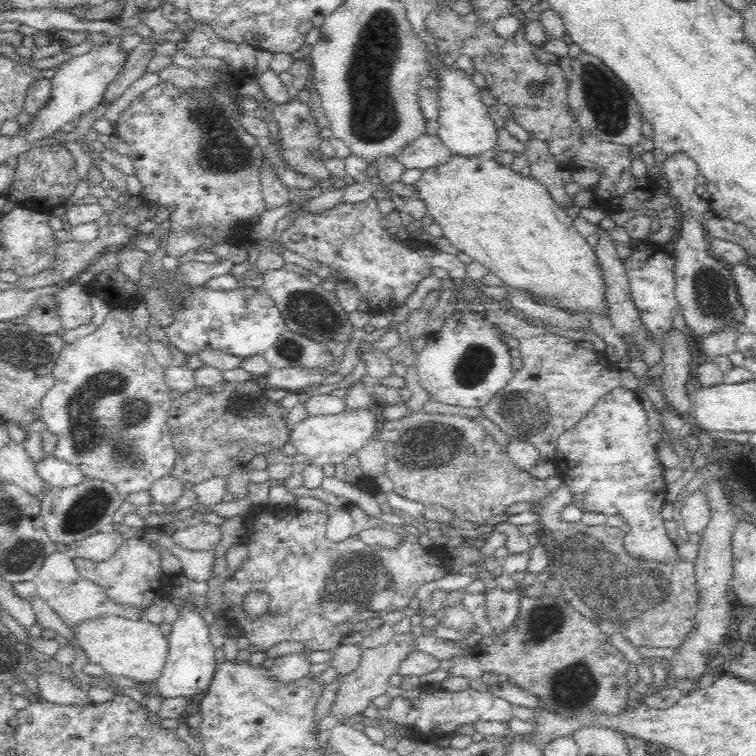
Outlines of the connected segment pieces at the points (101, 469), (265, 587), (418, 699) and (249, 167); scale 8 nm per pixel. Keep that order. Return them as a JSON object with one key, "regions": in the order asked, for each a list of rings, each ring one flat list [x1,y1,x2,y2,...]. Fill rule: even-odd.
{"regions":[[[126,305,110,306,110,311,106,315,104,322,94,332,90,332,90,334,86,334,81,338,76,338,71,342,63,343,58,356,54,359,54,364,51,366,53,387,42,398,41,412,39,413,39,419,46,423,47,430,54,434,55,437,55,446,51,450,51,457,78,468,85,478,102,480,107,484,112,484,123,498,127,494,132,494,132,492,149,490,156,480,171,476,177,459,177,450,174,449,169,430,169,412,174,393,170,390,169,384,166,383,166,368,156,362,155,356,150,352,146,343,141,342,137,336,132,336,130,333,131,326,132,320]],[[256,506,256,514,250,514,250,520,252,520,252,536,248,538,248,542,244,542,246,548,248,548,248,554,244,558,244,563,235,572,233,576,228,576,227,580,222,585,222,590,224,592,224,599,222,604,222,614,224,618,229,622,229,624,234,624,240,626,245,635,249,638,250,644,256,646,257,650,266,651,272,646,280,643,283,640,295,640,304,644,304,650,328,650,335,648,340,645,340,638,344,637,346,634,350,633,352,626,357,622,362,622,362,620,368,620,368,618,383,618,388,614,388,612,394,612,394,610,401,610,409,606,409,596,416,593,418,588,426,584,426,582,438,580,442,575,440,562,442,561,442,556,432,556,430,552,425,551,416,539,410,535,401,532,401,530,396,529,396,533,400,533,400,539,394,544,394,548,374,548,368,546,357,533,342,540,342,542,331,541,326,538,326,527,328,514,326,510,280,510,280,508,258,508],[252,592,259,592,260,594,265,594,268,596,267,603,265,604,265,610,261,615,250,615,246,611,246,596,252,594]],[[420,685,410,690,402,689,398,696,388,702,386,708,376,708,376,714,404,724,409,729,415,729,422,736,428,736,426,739,434,739,437,735,454,731,458,725,472,724,477,720,496,721,508,725,513,719,513,704,500,697,494,698,486,691,479,691,477,686,458,692,448,692,428,690]],[[158,83,136,96,116,120,115,134,128,144,127,156,133,165,134,175,142,185,142,194,139,196,149,207,170,208,167,225,172,229,172,234,168,235,166,246,162,248,166,256,178,259,189,250,208,252,206,248,222,242,232,243,237,249,243,245,248,246,245,241,246,222,252,216,259,217,266,210,259,181,264,161,262,149,258,146,255,136,240,128,235,119,235,111,230,97,225,94,225,88,216,92,181,96,171,86],[196,224,224,225,228,234,220,242,211,242,199,234,185,231,188,225]]]}

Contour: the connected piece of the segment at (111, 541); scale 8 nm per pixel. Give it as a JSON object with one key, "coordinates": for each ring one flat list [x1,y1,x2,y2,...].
{"coordinates":[[117,530,97,532,83,538,80,546,72,552,73,556,88,558,94,562,108,560,124,544,127,536]]}

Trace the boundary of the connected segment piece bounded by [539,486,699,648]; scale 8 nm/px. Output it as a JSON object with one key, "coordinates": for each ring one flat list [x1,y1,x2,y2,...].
{"coordinates":[[565,487,550,492,540,510,542,529,550,535,545,549,549,554,551,580,560,597,569,602,580,614,598,625,608,635,620,632,622,636,636,647,641,645,654,647,678,648,688,638,697,618,699,594,695,585,695,572,692,562,675,561,644,561,630,557,623,544,626,535,625,527,611,527,606,524,586,526,580,520,564,521,561,517,562,508,571,504,571,496]]}

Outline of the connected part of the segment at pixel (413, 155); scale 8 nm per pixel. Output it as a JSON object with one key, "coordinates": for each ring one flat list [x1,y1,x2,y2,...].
{"coordinates":[[424,131,402,145,396,155,406,169,421,169,441,163,449,154,449,148,437,134]]}

